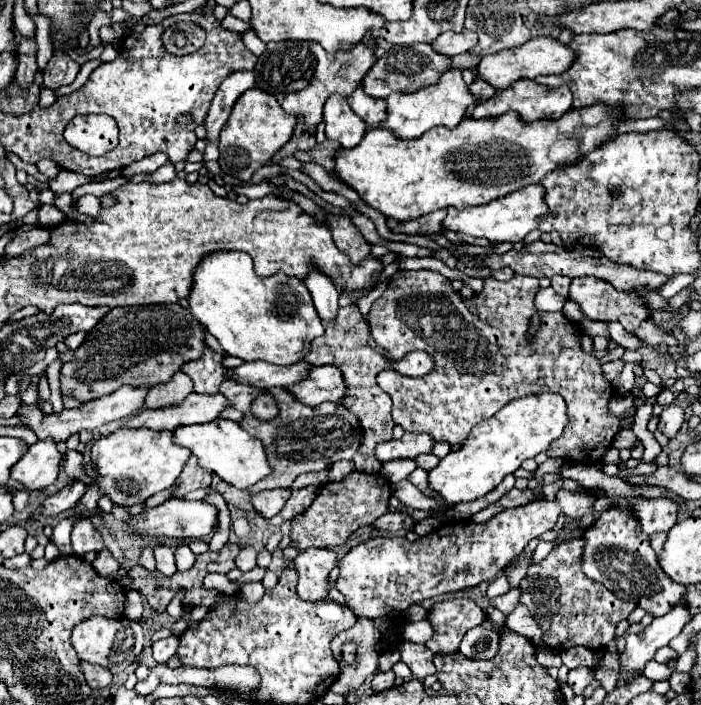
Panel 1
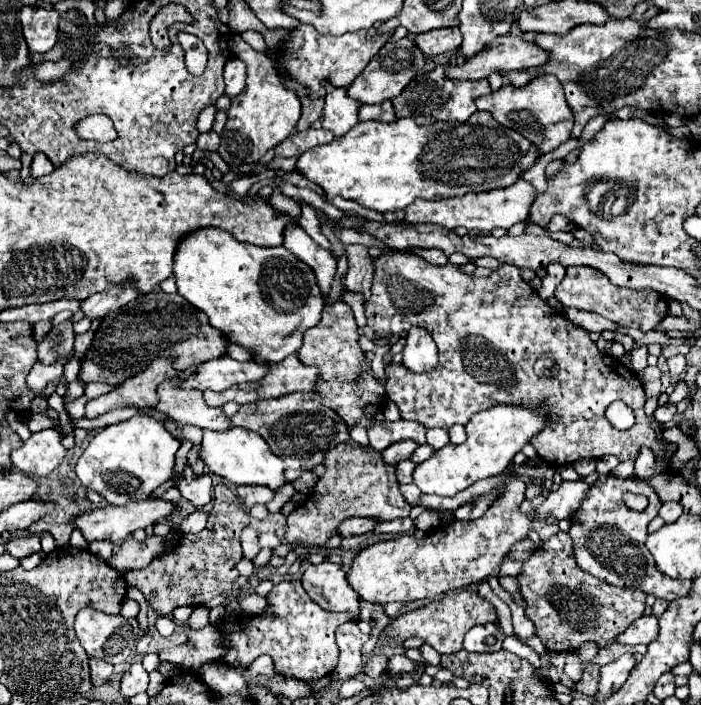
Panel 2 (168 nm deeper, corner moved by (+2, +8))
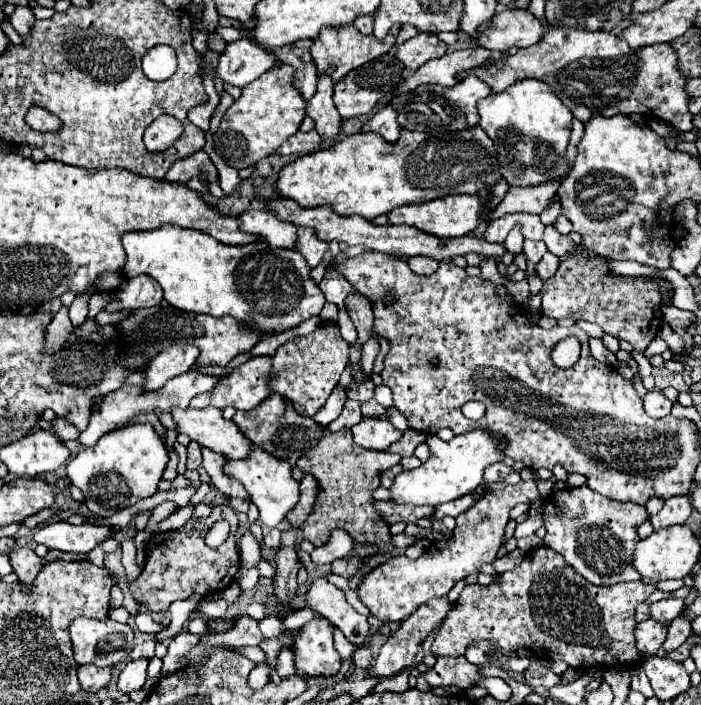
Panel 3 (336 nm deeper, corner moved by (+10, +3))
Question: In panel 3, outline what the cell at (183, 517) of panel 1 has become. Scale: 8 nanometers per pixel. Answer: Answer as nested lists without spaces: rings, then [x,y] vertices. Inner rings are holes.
[[[52,522],[40,528],[34,534],[34,540],[38,544],[48,546],[50,550],[62,550],[62,552],[80,552],[88,554],[96,544],[114,538],[112,526],[100,526],[100,524],[70,524],[70,522]]]

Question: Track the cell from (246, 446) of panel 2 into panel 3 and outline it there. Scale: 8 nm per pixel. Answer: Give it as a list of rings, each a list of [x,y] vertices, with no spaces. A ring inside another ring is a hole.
[[[252,448],[244,460],[226,460],[224,474],[232,476],[232,480],[240,480],[248,490],[252,502],[260,510],[260,522],[268,528],[278,526],[284,516],[298,502],[298,482],[292,478],[290,464],[286,460],[278,460],[260,448]]]

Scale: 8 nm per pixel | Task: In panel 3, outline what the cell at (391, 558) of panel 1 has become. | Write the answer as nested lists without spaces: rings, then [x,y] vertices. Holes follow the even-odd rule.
[[[494,482],[486,486],[488,492],[464,514],[456,518],[456,528],[448,540],[434,542],[420,558],[410,560],[404,554],[378,564],[358,584],[356,594],[364,606],[382,622],[406,620],[418,606],[436,596],[446,596],[458,580],[468,574],[476,574],[484,564],[496,560],[500,546],[504,544],[504,530],[508,524],[508,512],[516,506],[514,486],[506,482]]]

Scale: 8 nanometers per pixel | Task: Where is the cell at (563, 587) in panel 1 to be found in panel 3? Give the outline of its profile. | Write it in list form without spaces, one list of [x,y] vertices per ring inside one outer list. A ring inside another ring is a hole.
[[[548,546],[534,548],[528,552],[520,566],[510,572],[498,574],[498,578],[490,586],[472,584],[466,586],[444,618],[434,642],[434,656],[460,656],[466,646],[476,640],[492,640],[502,650],[520,650],[530,648],[538,658],[544,660],[562,660],[570,668],[588,668],[592,664],[598,666],[626,666],[628,662],[638,662],[642,656],[634,644],[634,610],[640,602],[644,602],[656,588],[652,584],[638,582],[620,582],[614,586],[592,586],[580,574],[572,570],[564,562],[564,558]]]

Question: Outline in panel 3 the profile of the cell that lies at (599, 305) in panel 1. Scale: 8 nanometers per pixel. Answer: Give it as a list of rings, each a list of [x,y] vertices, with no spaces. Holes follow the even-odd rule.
[[[574,256],[568,258],[566,262],[560,262],[558,272],[544,282],[542,288],[542,312],[550,318],[562,320],[562,318],[572,318],[572,320],[586,320],[592,324],[598,324],[604,334],[612,334],[620,340],[628,340],[636,352],[644,352],[648,344],[656,338],[660,326],[662,326],[662,296],[654,284],[650,284],[646,278],[612,278],[606,276],[608,268],[594,258],[586,256]]]

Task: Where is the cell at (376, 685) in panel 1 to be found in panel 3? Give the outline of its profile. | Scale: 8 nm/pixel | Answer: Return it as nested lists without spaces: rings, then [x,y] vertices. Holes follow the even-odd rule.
[[[360,648],[360,650],[356,650],[354,652],[354,664],[358,666],[358,668],[368,668],[368,664],[372,664],[372,654],[370,654],[370,650],[368,648]]]

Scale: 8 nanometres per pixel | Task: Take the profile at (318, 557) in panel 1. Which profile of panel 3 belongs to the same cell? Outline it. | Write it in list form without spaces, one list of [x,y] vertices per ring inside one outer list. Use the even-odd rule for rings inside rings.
[[[314,578],[314,582],[308,586],[306,594],[306,606],[318,614],[322,614],[326,620],[330,620],[336,628],[342,630],[342,634],[352,644],[362,644],[368,636],[368,622],[362,614],[358,614],[346,600],[344,592],[336,588],[328,578]]]

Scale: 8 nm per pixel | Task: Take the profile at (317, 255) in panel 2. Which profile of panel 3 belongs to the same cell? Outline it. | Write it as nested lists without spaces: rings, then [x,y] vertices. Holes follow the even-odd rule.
[[[246,210],[240,214],[240,230],[248,234],[262,234],[264,242],[272,248],[288,248],[298,250],[296,246],[296,226],[284,220],[278,220],[274,212],[266,210]]]

